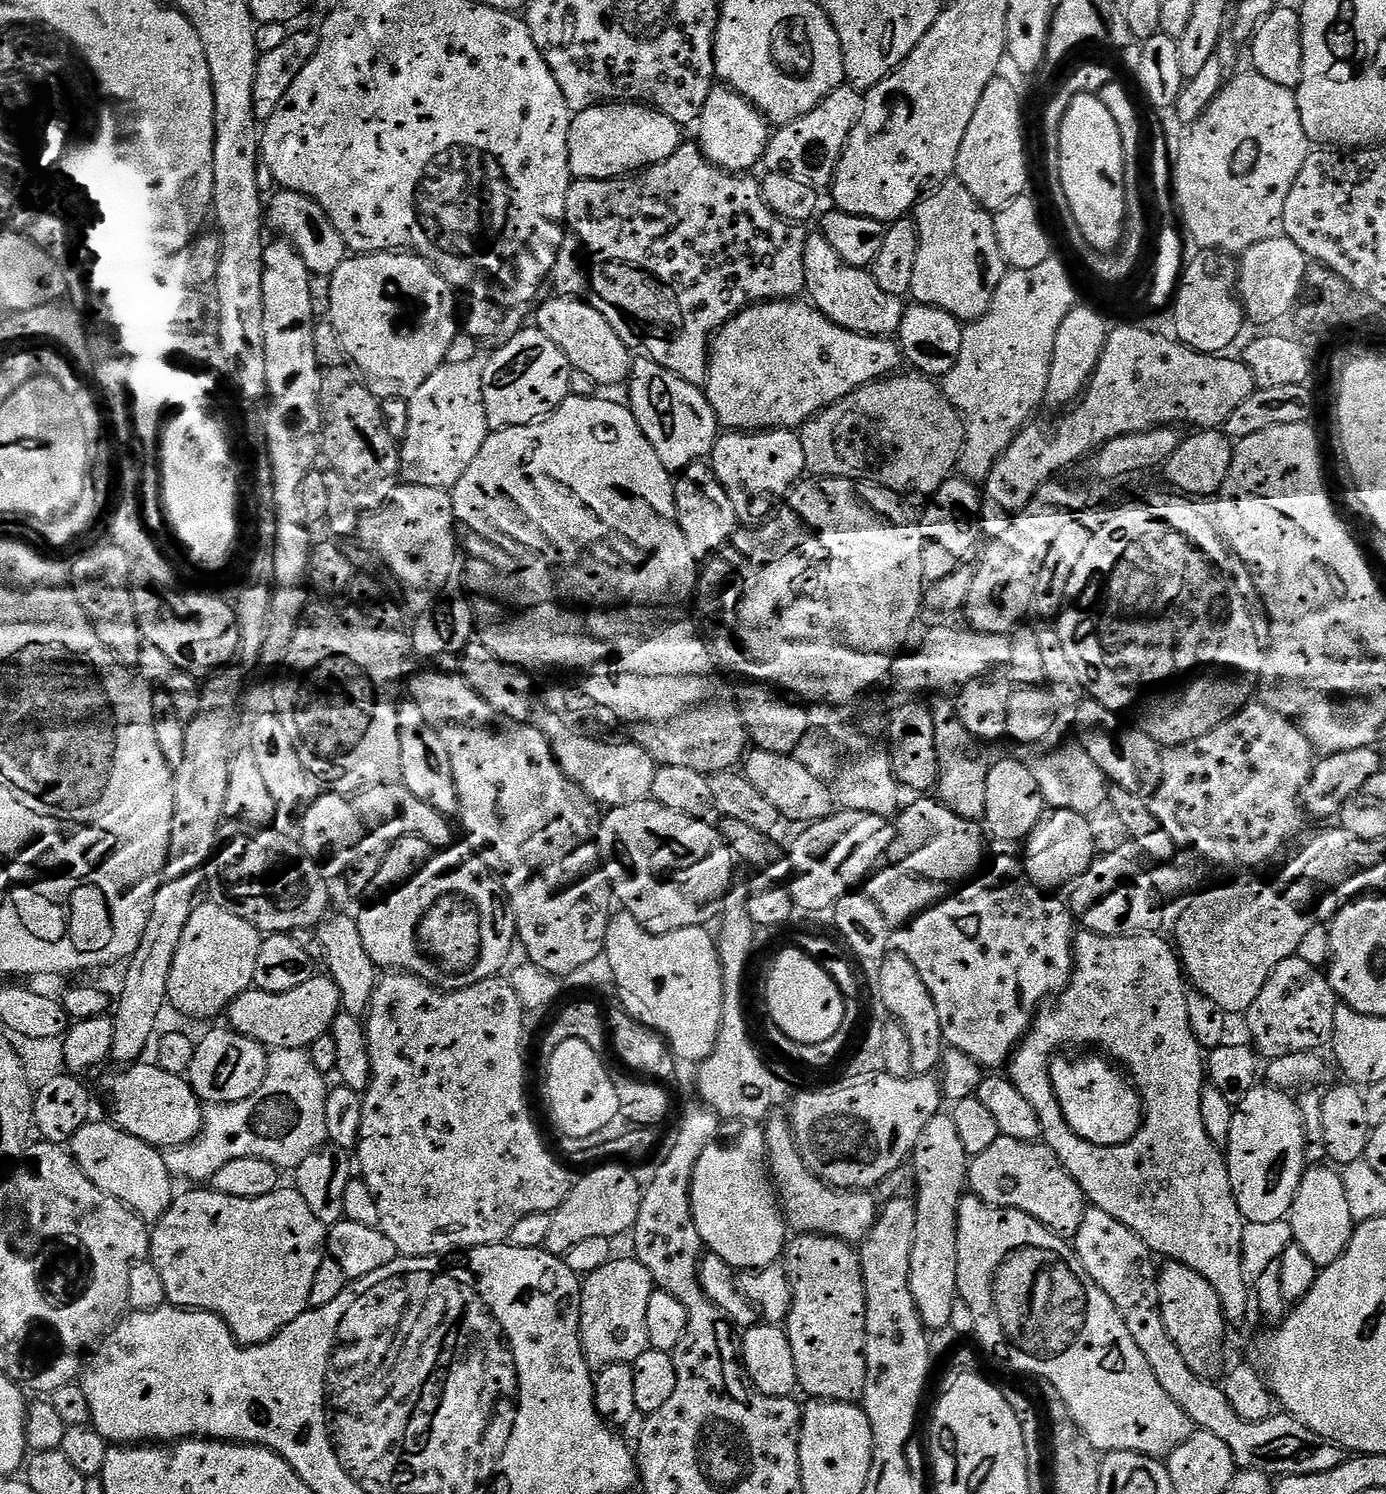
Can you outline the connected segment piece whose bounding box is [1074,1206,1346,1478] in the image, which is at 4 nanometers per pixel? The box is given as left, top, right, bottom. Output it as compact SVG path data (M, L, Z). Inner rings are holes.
M1085 1207L1082 1226L1074 1237L1076 1257L1086 1266L1086 1274L1094 1278L1094 1282L1114 1302L1118 1314L1126 1322L1126 1330L1138 1342L1138 1350L1146 1354L1146 1362L1150 1362L1150 1370L1154 1370L1154 1378L1158 1378L1158 1386L1182 1406L1193 1425L1201 1432L1209 1432L1226 1442L1230 1454L1236 1459L1237 1469L1250 1472L1265 1472L1273 1478L1286 1476L1309 1476L1310 1474L1326 1474L1326 1470L1334 1470L1344 1463L1346 1453L1337 1444L1331 1444L1326 1438L1314 1434L1302 1422L1298 1422L1287 1414L1273 1414L1262 1422L1246 1422L1234 1414L1234 1406L1230 1406L1230 1398L1226 1398L1223 1387L1211 1380L1198 1378L1190 1366L1186 1366L1186 1358L1174 1346L1174 1338L1166 1330L1166 1322L1162 1318L1160 1305L1160 1277L1154 1253L1148 1249L1146 1242L1134 1234L1118 1218L1110 1218L1106 1210Z

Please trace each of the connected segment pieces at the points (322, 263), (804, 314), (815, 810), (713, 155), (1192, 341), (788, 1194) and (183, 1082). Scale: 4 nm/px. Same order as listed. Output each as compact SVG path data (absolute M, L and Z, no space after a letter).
M280 190L277 193L273 200L271 197L266 208L266 220L271 231L273 228L276 234L287 238L299 250L312 275L331 276L334 270L338 270L338 266L342 266L342 262L350 252L342 234L334 226L334 222L324 212L322 206L315 200L311 200L309 196L287 190Z
M804 298L791 300L765 300L758 304L751 304L743 308L740 313L722 325L719 332L715 333L710 345L708 357L708 383L706 395L710 406L716 415L716 423L721 429L730 432L767 432L770 428L799 429L812 416L817 416L822 409L830 407L834 402L846 398L854 390L858 390L863 384L872 384L875 380L882 380L885 376L893 375L901 367L902 353L899 343L895 339L883 336L863 336L861 332L851 332L840 324L834 324L827 316L817 310L815 304Z
M756 748L747 753L742 764L744 777L778 809L778 814L788 823L807 826L824 820L837 811L836 797L832 795L826 782L814 778L806 766L797 762L795 755L770 754Z
M713 86L698 121L698 146L712 164L733 174L748 174L764 159L770 125L764 115L740 92L727 86Z
M1204 250L1194 262L1183 265L1174 299L1170 304L1170 315L1177 324L1177 340L1196 352L1224 354L1240 336L1246 325L1244 305L1234 295L1234 284L1220 277L1216 265L1217 253Z
M773 1114L763 1125L766 1146L768 1147L768 1171L771 1175L781 1208L784 1209L784 1219L793 1233L801 1236L832 1236L835 1240L844 1240L847 1244L859 1246L867 1240L876 1226L881 1205L871 1191L846 1192L839 1188L831 1188L826 1182L819 1180L806 1166L802 1154L796 1148L796 1137L792 1130L791 1119L787 1115Z
M137 1062L127 1070L116 1070L120 1072L109 1078L111 1123L134 1138L142 1138L142 1142L161 1150L189 1144L202 1130L205 1105L185 1077L162 1070L159 1063L144 1063Z

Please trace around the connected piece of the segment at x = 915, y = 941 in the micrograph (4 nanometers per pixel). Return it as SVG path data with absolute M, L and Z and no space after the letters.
M884 866L879 870L872 873L866 881L866 894L874 901L878 906L878 910L882 910L882 918L886 918L886 926L892 932L892 948L897 953L905 956L910 963L913 964L914 969L918 970L918 975L922 978L922 982L926 984L926 988L930 992L930 997L934 1000L935 1009L938 1010L938 1016L941 1019L942 1034L944 1035L944 1043L948 1048L957 1048L962 1054L966 1054L970 1058L974 1058L974 1062L980 1064L981 1069L984 1070L1000 1070L1005 1067L1012 1059L1012 1053L1016 1051L1021 1040L1028 1034L1028 1029L1032 1026L1032 1021L1036 1019L1038 1013L1041 1011L1044 999L1053 992L1053 994L1059 994L1067 988L1068 983L1072 980L1072 969L1074 967L1074 917L1072 915L1072 909L1067 903L1064 904L1060 900L1055 900L1055 895L1045 894L1043 891L1037 890L1035 887L1027 886L1028 888L968 888L972 886L964 886L961 892L952 892L949 896L944 896L945 889L941 885L937 884L934 880L921 880L918 876L912 876L908 872L904 871L900 866Z

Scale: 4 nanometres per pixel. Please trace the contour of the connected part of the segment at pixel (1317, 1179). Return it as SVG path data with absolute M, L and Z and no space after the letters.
M1332 1166L1309 1167L1304 1173L1290 1213L1293 1241L1299 1248L1306 1250L1310 1262L1314 1262L1320 1270L1329 1268L1342 1258L1354 1231L1348 1186L1345 1177L1335 1171L1339 1172Z

